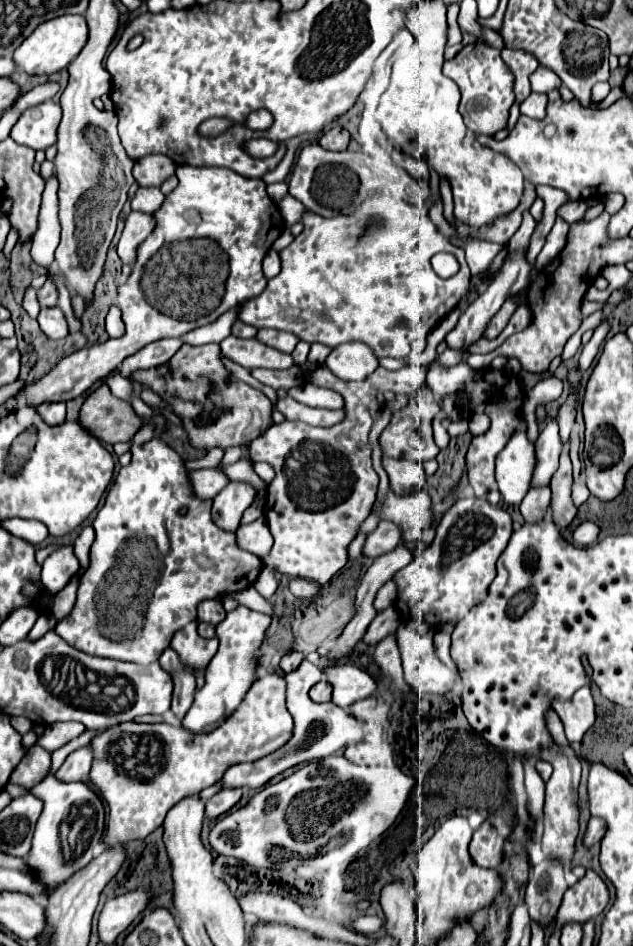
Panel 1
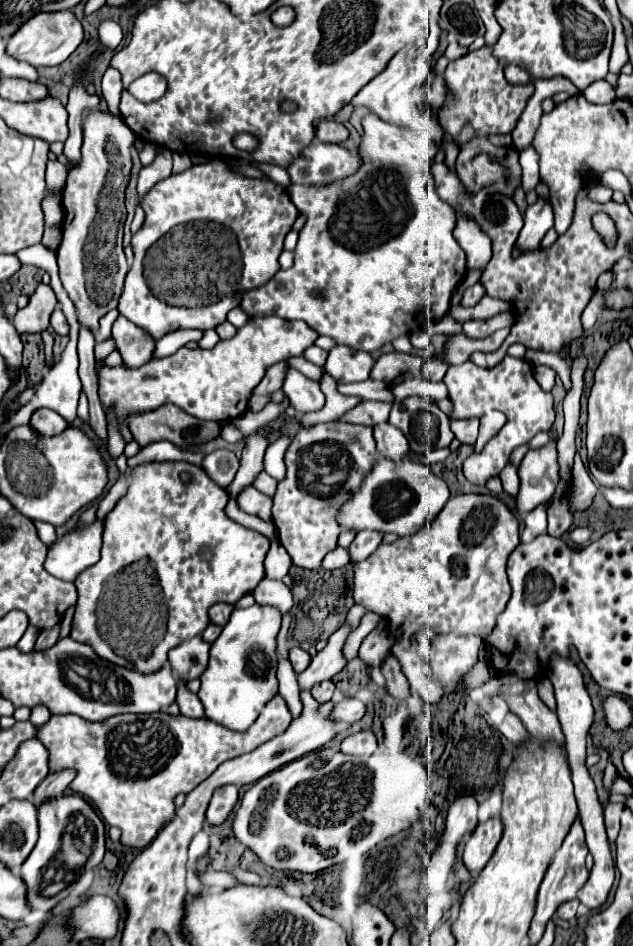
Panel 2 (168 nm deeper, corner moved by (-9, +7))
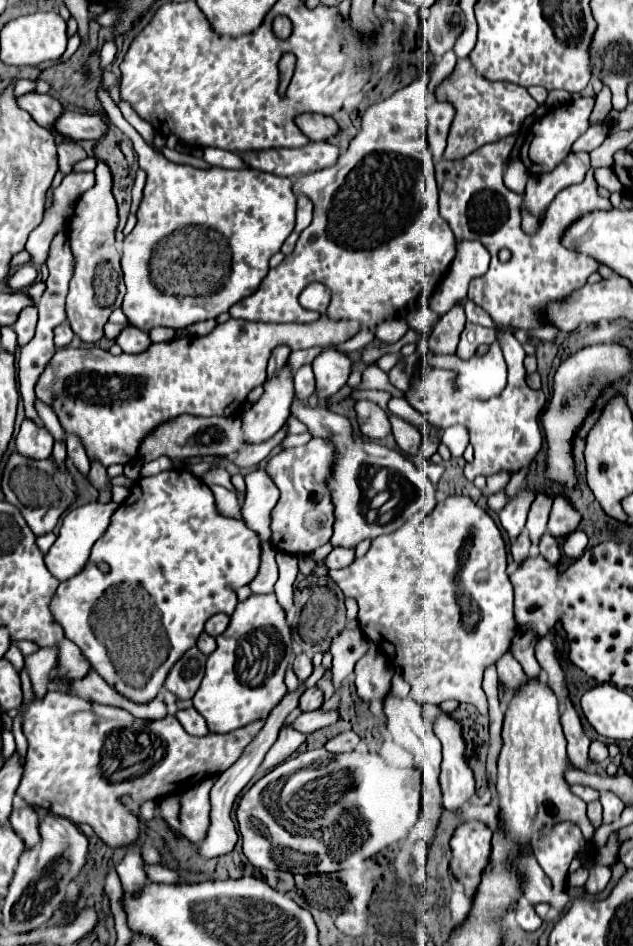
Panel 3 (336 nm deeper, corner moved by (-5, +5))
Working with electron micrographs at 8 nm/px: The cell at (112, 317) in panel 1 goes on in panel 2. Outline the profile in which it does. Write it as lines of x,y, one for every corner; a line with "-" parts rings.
124,316
114,322
112,338
116,340
116,350
122,354
126,366
142,366
152,358
154,340

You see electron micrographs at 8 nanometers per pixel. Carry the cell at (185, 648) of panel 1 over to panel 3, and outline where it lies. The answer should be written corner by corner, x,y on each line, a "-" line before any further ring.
194,646
172,666
164,686
170,692
174,692
180,700
192,698
202,682
204,666
206,666
206,656

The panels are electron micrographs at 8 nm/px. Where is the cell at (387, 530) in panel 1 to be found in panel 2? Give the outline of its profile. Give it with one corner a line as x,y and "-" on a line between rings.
364,530
360,534
356,534
356,538
352,540
352,544
348,546
348,554
350,554
350,562
360,562
364,558
368,558
382,542
382,534
380,532
372,532
372,530

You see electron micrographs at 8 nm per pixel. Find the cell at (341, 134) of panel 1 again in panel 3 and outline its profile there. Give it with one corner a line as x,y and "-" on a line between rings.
300,114
296,118
296,126
314,142
330,140
332,136
340,132
336,120
330,116
322,116
322,114

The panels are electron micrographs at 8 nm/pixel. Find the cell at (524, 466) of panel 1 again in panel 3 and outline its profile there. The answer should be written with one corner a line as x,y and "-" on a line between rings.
500,490
500,492
492,494
492,496
488,496
488,506
490,506
494,512
500,512
506,502
508,502
508,494
506,494
504,490

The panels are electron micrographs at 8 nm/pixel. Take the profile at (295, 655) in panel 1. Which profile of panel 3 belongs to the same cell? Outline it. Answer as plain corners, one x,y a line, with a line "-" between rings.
298,654
294,660
294,672
300,682
306,680
312,674
312,660
306,654

